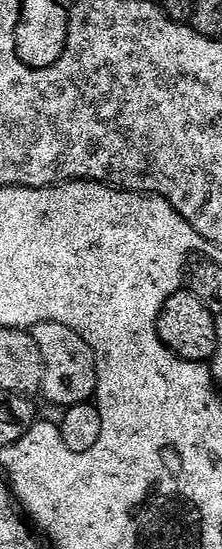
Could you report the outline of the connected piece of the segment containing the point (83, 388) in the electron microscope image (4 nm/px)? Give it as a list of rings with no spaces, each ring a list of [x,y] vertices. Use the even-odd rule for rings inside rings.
[[[37,322],[30,329],[33,340],[37,340],[37,348],[41,348],[43,361],[42,397],[47,397],[58,408],[76,406],[82,402],[91,402],[95,397],[97,380],[97,364],[89,344],[73,332],[73,328],[65,328],[65,324],[56,322]]]

